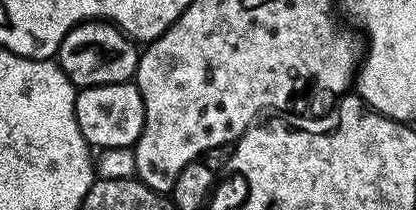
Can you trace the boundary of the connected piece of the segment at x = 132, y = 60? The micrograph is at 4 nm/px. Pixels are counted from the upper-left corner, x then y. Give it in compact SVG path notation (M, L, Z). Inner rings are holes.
M84 21L63 39L57 48L56 62L78 90L103 87L111 83L132 82L137 72L138 46L133 38L107 21Z

